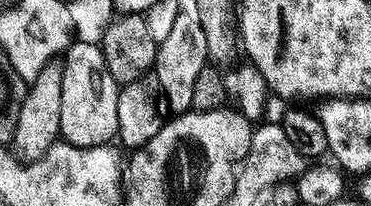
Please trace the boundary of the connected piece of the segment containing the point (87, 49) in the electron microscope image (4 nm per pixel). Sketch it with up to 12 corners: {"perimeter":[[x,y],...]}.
{"perimeter":[[71,42],[61,138],[104,147],[118,133],[120,84],[99,44]]}

